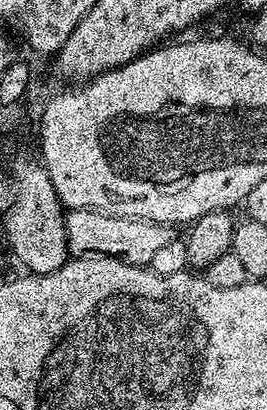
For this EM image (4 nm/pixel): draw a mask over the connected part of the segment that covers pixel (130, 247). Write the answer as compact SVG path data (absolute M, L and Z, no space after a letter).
M71 208L65 214L67 246L73 258L82 256L111 256L124 264L147 266L155 258L155 250L171 239L171 232L164 224L153 220L134 220L132 216L112 216L90 208Z

